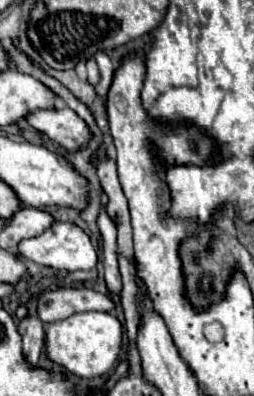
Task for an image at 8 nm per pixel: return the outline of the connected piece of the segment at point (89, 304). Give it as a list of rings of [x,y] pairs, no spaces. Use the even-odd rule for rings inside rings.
[[[58,289],[38,299],[38,317],[44,323],[66,319],[84,311],[112,311],[114,301],[94,289]]]

